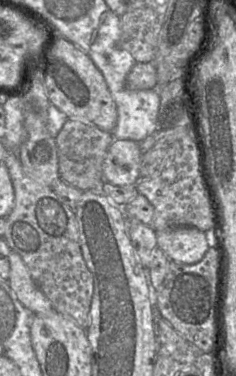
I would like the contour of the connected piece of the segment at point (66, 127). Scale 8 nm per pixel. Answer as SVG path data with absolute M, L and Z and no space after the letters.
M68 118L55 137L60 179L81 191L101 189L104 183L102 163L113 140L111 133L99 129L91 122Z

